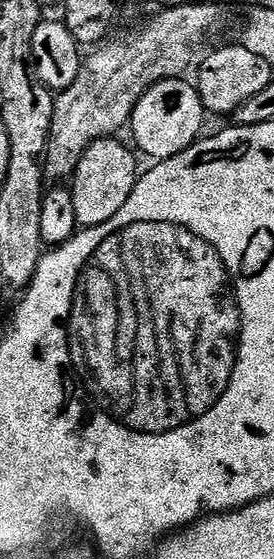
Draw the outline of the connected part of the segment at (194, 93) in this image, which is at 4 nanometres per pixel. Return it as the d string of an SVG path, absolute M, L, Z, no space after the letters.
M173 77L156 83L142 96L140 103L136 103L136 111L132 111L128 133L134 136L134 141L138 144L137 152L147 153L151 162L172 159L203 136L202 124L208 120L208 114L197 88L188 82L189 80Z

